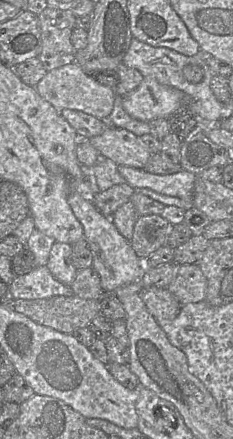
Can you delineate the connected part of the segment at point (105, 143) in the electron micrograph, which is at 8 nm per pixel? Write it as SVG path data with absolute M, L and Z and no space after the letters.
M109 125L102 134L88 141L101 155L111 159L117 165L142 169L152 155L140 137L127 129L112 125Z

